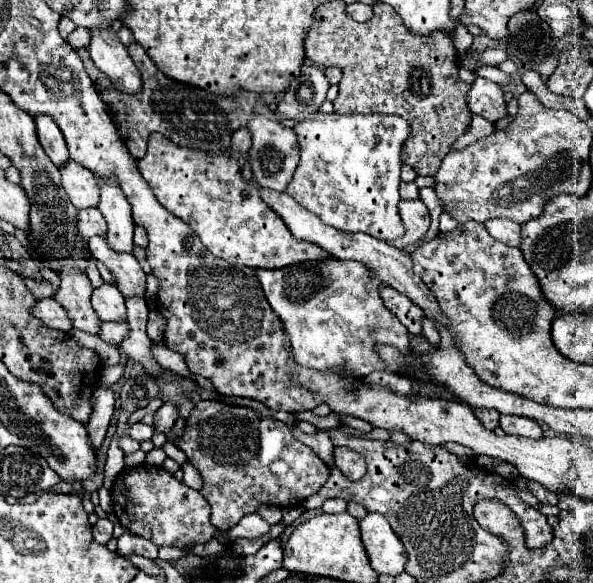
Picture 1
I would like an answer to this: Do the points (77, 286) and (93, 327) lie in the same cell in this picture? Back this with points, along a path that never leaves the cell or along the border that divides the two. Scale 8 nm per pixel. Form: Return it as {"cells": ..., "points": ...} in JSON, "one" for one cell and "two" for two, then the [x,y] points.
{"cells":"one","points":[[85,307]]}

